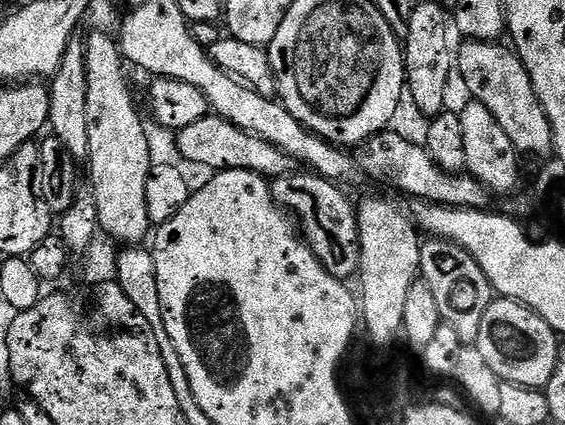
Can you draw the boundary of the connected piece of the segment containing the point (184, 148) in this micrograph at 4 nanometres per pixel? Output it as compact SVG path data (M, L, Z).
M208 115L205 119L197 119L197 123L178 130L177 137L179 137L180 155L195 165L204 165L205 168L211 169L210 171L240 169L274 179L288 176L293 169L291 158L285 156L277 147L265 143L251 133L241 131L223 117Z

